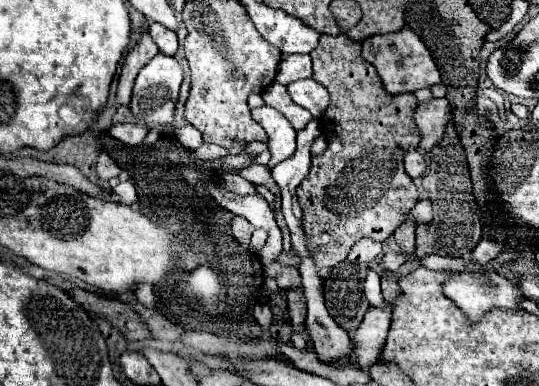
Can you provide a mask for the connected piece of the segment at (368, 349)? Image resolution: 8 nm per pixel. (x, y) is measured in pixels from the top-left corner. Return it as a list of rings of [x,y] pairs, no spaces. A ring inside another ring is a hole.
[[[370,308],[360,322],[360,328],[352,336],[352,356],[330,362],[332,368],[360,368],[370,370],[378,362],[380,352],[386,344],[386,334],[390,328],[390,314],[380,308]]]

